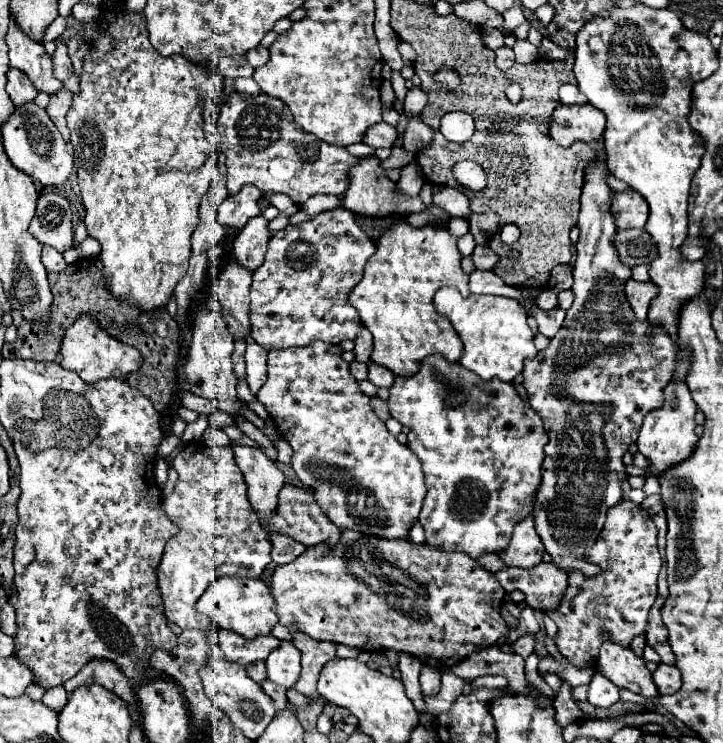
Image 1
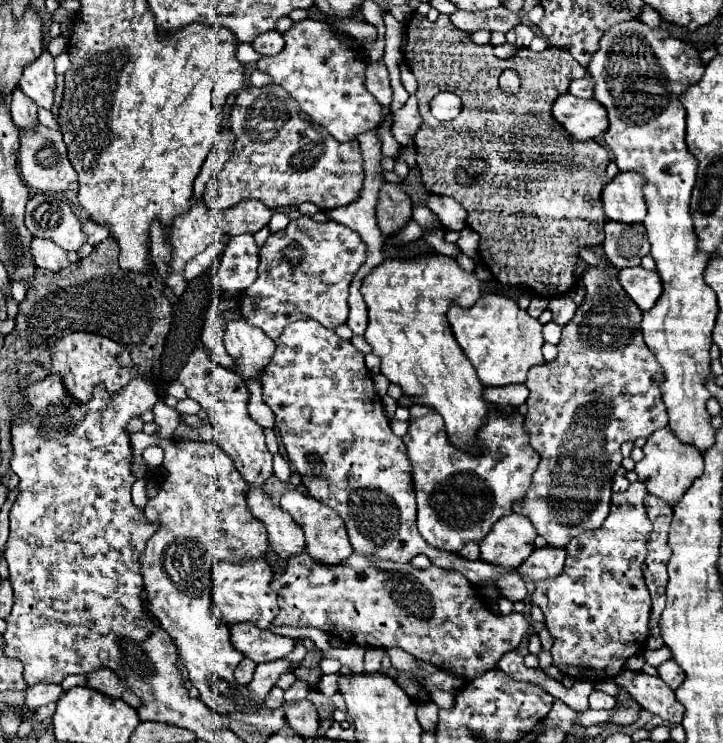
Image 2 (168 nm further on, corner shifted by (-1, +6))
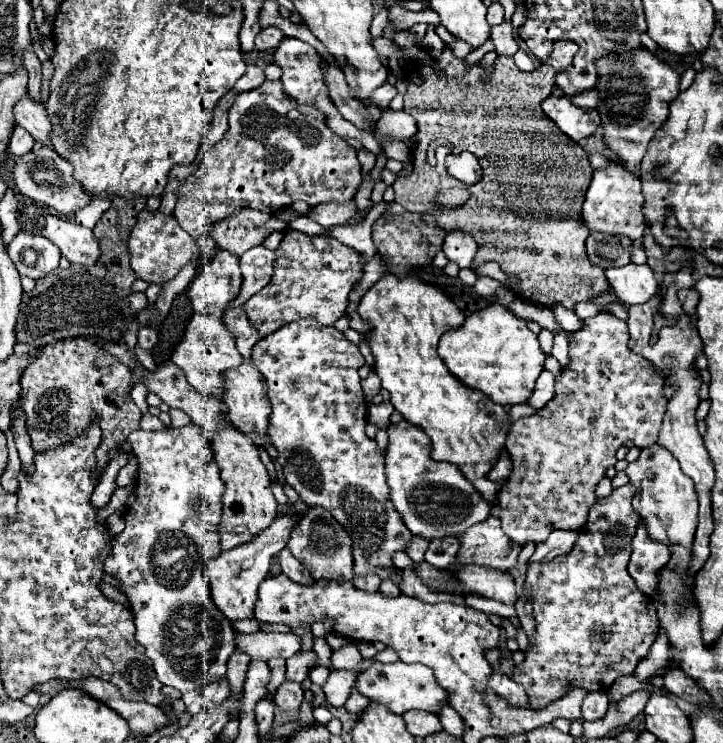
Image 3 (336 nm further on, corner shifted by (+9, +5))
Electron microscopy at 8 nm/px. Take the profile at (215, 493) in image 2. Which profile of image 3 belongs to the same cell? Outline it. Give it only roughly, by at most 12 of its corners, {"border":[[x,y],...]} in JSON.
{"border":[[198,424],[126,442],[136,502],[104,571],[190,714],[234,628],[204,562],[222,492]]}

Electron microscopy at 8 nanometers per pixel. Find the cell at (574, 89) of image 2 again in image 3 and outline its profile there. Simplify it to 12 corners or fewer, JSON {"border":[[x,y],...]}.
{"border":[[596,90],[570,96],[572,104],[594,108],[598,102]]}

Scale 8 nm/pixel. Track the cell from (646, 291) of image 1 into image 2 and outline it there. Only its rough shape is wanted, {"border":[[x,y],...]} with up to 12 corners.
{"border":[[628,267],[618,281],[642,309],[654,307],[662,293],[656,271]]}

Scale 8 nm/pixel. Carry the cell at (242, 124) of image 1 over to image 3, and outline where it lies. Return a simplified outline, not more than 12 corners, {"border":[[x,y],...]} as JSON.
{"border":[[278,80],[178,188],[194,240],[238,206],[350,202],[356,150]]}

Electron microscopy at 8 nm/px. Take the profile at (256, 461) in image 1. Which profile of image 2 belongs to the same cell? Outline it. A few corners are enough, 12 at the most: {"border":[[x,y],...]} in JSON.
{"border":[[264,491],[246,497],[282,559],[304,549],[304,533]]}

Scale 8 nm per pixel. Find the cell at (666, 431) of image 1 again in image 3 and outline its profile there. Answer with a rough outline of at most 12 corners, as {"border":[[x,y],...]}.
{"border":[[660,444],[626,474],[648,534],[692,548],[694,482]]}

